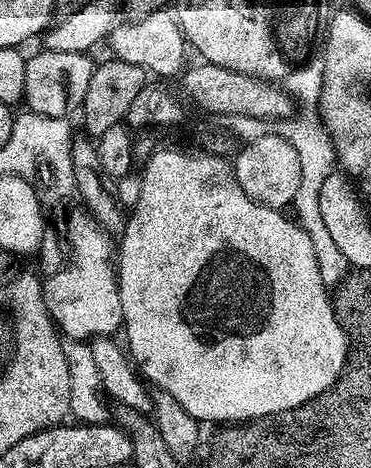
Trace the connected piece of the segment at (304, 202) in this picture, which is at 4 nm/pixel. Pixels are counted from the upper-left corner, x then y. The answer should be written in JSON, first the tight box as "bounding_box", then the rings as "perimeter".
{"bounding_box":[287,120,350,288],"perimeter":[[[302,120],[297,128],[287,132],[288,140],[295,146],[295,151],[299,154],[302,161],[302,183],[299,190],[295,193],[292,209],[297,209],[295,213],[296,221],[311,236],[311,244],[315,244],[315,260],[319,260],[319,276],[323,276],[323,284],[326,288],[336,288],[340,286],[341,279],[350,273],[349,262],[339,252],[339,247],[331,240],[331,235],[327,232],[327,227],[323,224],[322,213],[319,210],[320,188],[327,176],[334,173],[335,155],[333,152],[333,141],[325,133],[320,121]]]}

